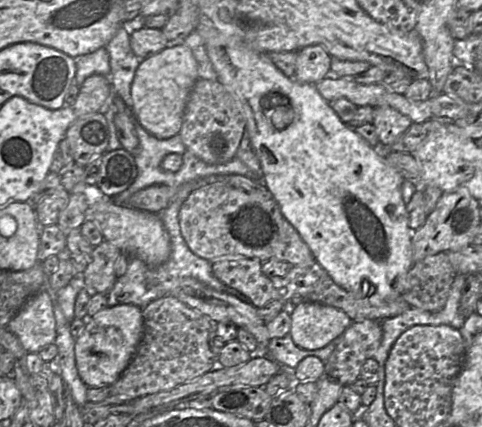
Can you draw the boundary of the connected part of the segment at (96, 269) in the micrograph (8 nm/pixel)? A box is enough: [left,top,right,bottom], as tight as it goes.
[83,240,120,297]

